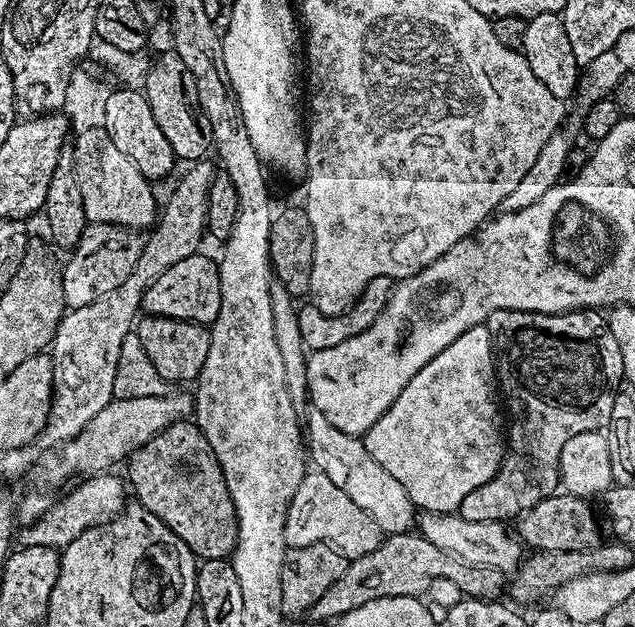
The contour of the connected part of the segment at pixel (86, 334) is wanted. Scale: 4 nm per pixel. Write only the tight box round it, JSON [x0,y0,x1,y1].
[39,159,215,447]

